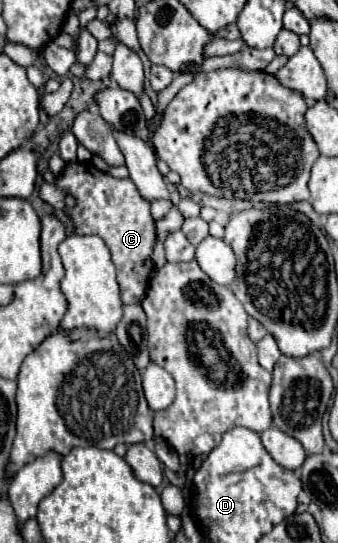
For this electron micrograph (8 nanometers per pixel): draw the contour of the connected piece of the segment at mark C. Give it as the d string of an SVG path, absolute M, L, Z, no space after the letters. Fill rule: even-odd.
M75 162L65 166L63 174L57 180L57 186L47 182L41 186L41 198L55 208L63 208L73 218L77 234L97 234L105 240L117 270L117 282L121 286L123 304L141 302L147 290L147 274L153 270L151 252L157 234L149 202L141 198L135 184L129 178L113 178L111 174L101 172L89 162ZM65 192L73 194L77 200L77 206L73 210L65 208L63 204Z

